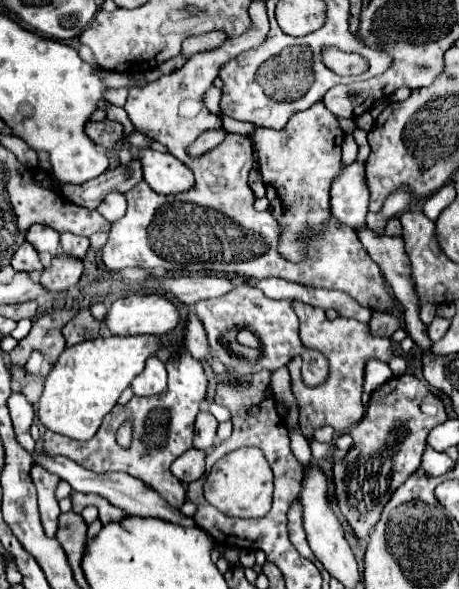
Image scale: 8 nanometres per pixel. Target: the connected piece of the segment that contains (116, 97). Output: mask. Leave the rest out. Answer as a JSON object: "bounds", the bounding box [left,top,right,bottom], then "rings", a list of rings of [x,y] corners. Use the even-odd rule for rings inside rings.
{"bounds":[104,86,128,106],"rings":[[[124,86],[124,88],[116,88],[116,90],[106,90],[106,94],[104,94],[104,98],[106,98],[108,102],[116,104],[116,106],[124,106],[126,96],[128,96],[128,86]]]}

